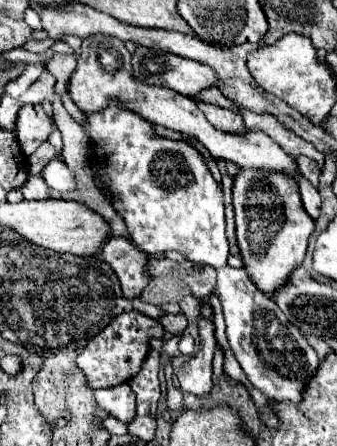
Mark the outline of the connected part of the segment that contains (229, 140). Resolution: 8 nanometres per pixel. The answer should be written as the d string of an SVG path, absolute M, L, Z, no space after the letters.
M95 35L83 39L81 53L77 55L77 71L69 79L69 91L73 95L75 105L81 111L99 111L107 105L109 97L119 97L121 103L137 113L141 113L145 119L163 125L171 131L177 133L189 133L201 145L217 159L233 161L237 167L243 169L275 169L275 171L285 171L293 177L297 177L297 165L293 157L289 157L267 133L253 129L243 133L239 137L237 133L219 133L199 111L197 103L189 97L183 97L171 89L165 87L153 87L153 85L143 85L131 77L131 53L125 49L125 43L119 41L117 37L107 37L107 35Z

